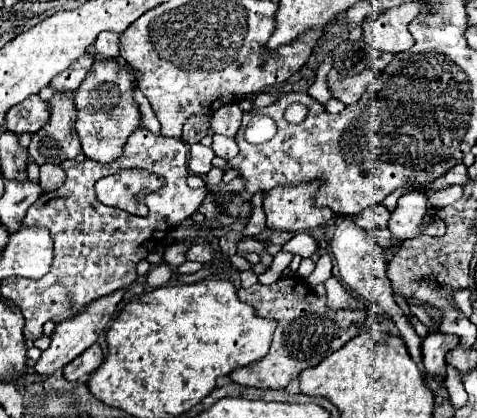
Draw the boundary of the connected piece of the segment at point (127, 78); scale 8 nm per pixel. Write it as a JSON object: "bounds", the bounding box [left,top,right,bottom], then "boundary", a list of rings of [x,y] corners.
{"bounds":[74,59,140,163],"boundary":[[[98,59],[90,71],[90,75],[82,81],[74,95],[74,107],[78,111],[76,133],[82,143],[82,153],[98,163],[112,163],[122,155],[126,139],[130,133],[140,127],[140,111],[132,101],[132,91],[136,87],[134,69],[126,67],[126,63],[104,61]]]}

